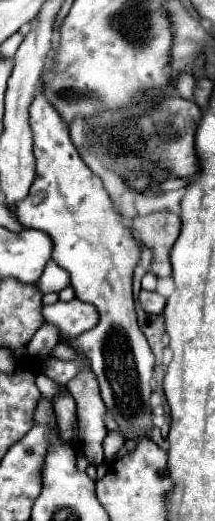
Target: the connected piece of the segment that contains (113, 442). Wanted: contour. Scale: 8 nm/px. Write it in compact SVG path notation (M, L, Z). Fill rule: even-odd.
M109 432L103 440L103 450L105 450L105 458L107 460L113 460L117 456L117 452L123 448L125 444L125 438L121 434L115 434L115 432Z

